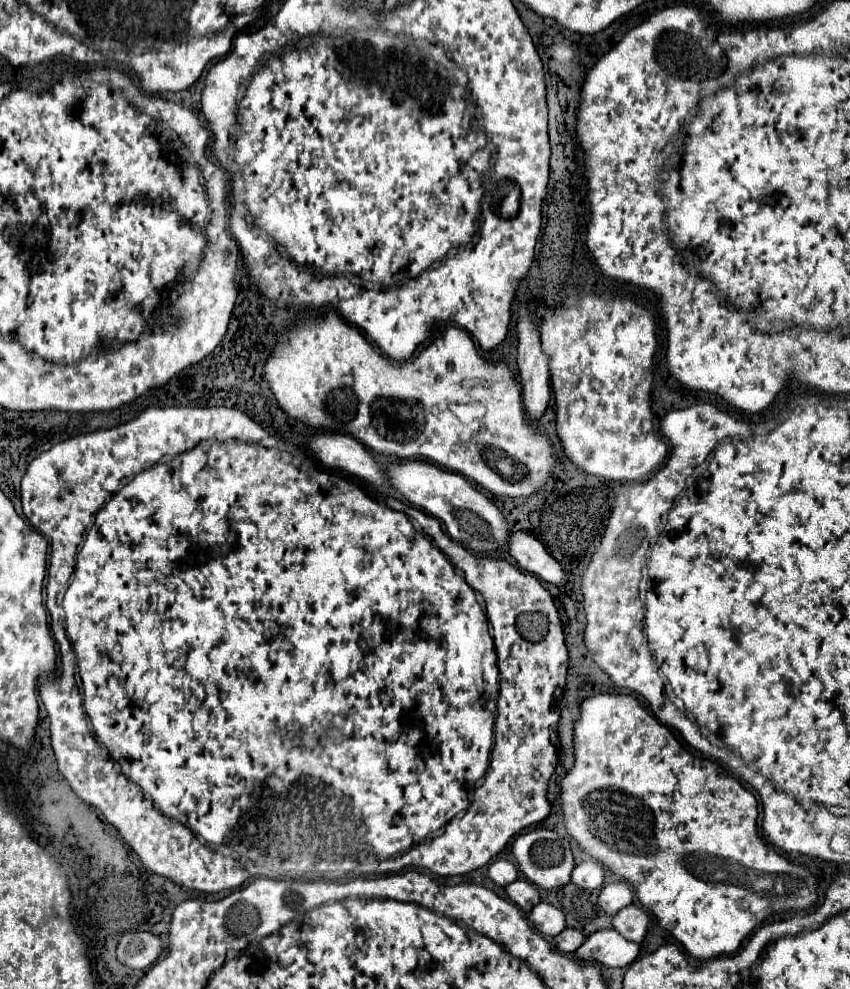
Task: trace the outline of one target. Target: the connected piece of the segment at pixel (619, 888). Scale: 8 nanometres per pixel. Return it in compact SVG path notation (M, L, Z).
M625 881L609 883L599 895L599 909L607 915L619 913L623 907L633 903L633 891Z

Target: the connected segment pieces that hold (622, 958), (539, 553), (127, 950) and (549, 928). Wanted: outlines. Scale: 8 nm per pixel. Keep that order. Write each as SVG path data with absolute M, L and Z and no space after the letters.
M603 929L585 939L585 943L575 951L581 961L595 961L605 967L625 967L639 955L639 945L623 939L613 929Z
M525 531L509 533L509 555L521 565L521 569L541 577L547 583L559 585L563 581L561 565L545 551L545 547Z
M129 931L117 943L117 961L131 969L147 969L163 953L163 941L153 933Z
M549 903L535 905L529 911L527 919L537 927L539 933L549 935L549 937L559 935L565 929L565 915L559 909L555 909L553 905L549 905Z

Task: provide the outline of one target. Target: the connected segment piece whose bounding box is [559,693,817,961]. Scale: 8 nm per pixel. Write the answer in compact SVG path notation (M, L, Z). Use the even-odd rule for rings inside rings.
M597 693L587 697L581 703L581 715L575 721L573 727L573 747L575 747L575 765L567 771L567 775L561 781L561 809L563 809L563 821L567 827L567 833L579 843L579 847L595 861L601 861L611 873L623 877L629 881L635 889L635 895L639 903L657 919L657 925L661 925L669 935L673 935L685 951L699 961L713 959L723 953L733 953L741 945L741 941L755 931L755 923L781 913L781 911L801 911L809 909L817 903L817 879L811 871L807 871L801 865L789 863L781 855L775 853L772 846L767 845L757 837L757 801L751 791L747 791L733 775L725 773L715 761L709 761L707 757L701 757L693 751L689 751L673 733L669 727L659 723L655 715L647 711L633 695L617 695L617 693Z

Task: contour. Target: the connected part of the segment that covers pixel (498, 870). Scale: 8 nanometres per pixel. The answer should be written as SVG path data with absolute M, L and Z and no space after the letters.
M497 859L495 863L489 865L487 875L489 875L489 879L491 879L495 885L505 887L505 885L509 885L509 883L513 883L513 881L517 879L517 869L515 869L515 865L513 865L511 861Z

